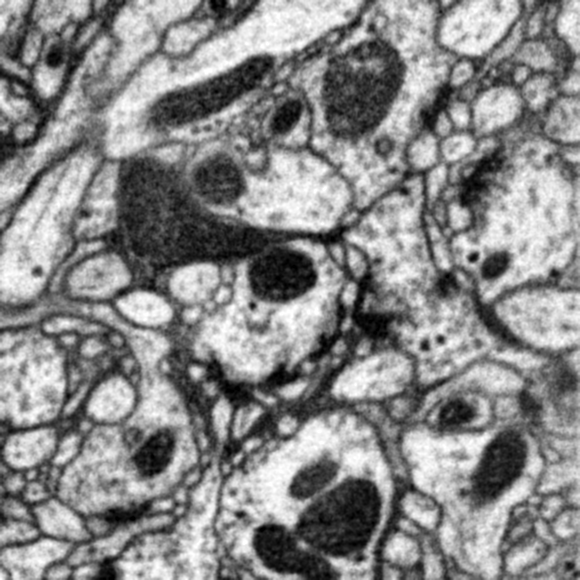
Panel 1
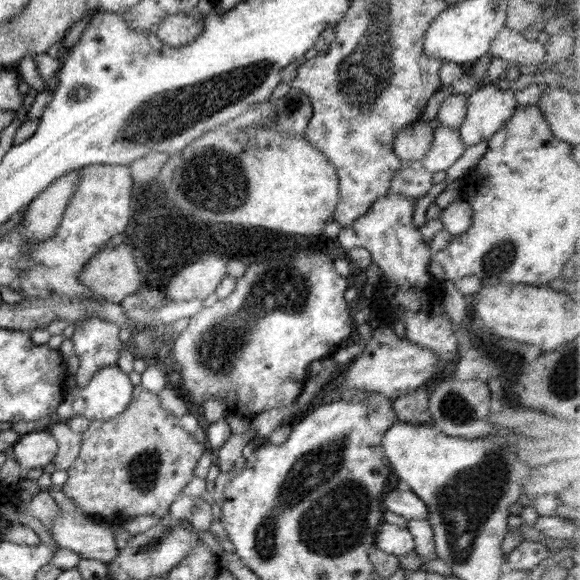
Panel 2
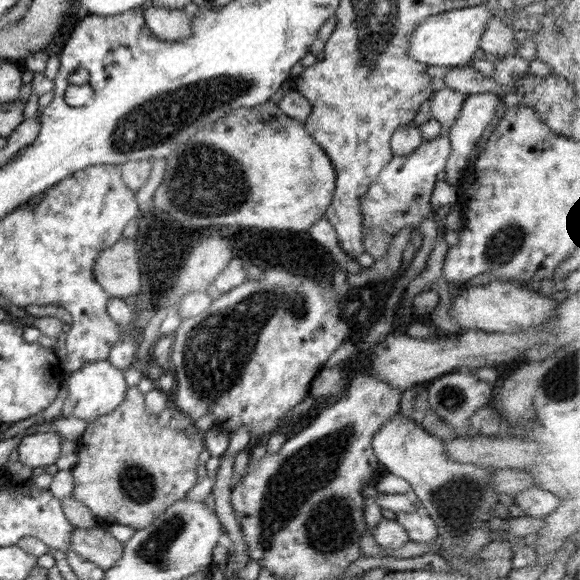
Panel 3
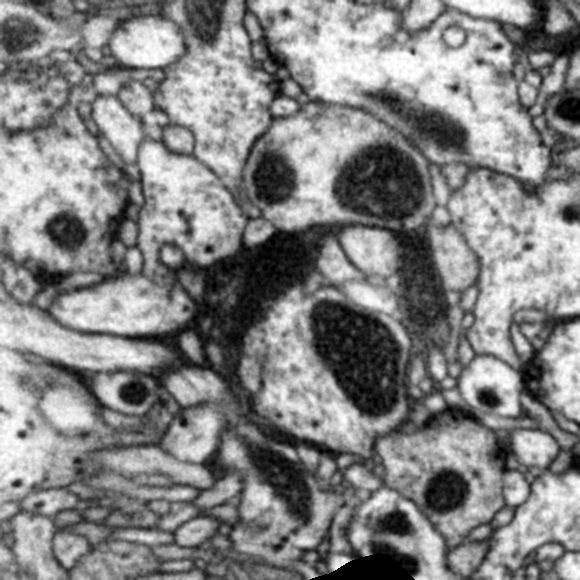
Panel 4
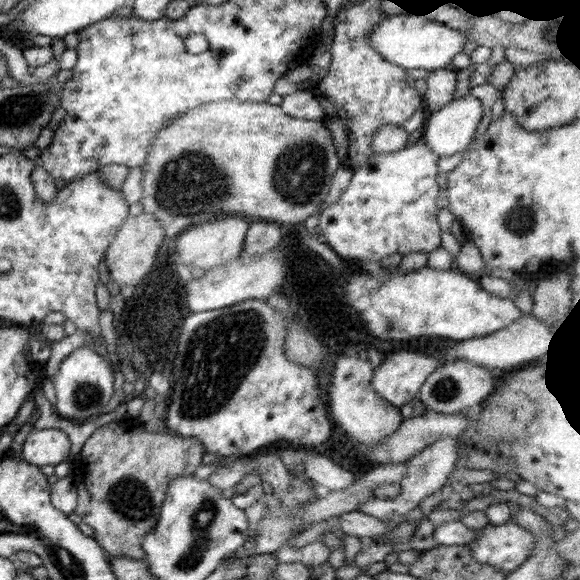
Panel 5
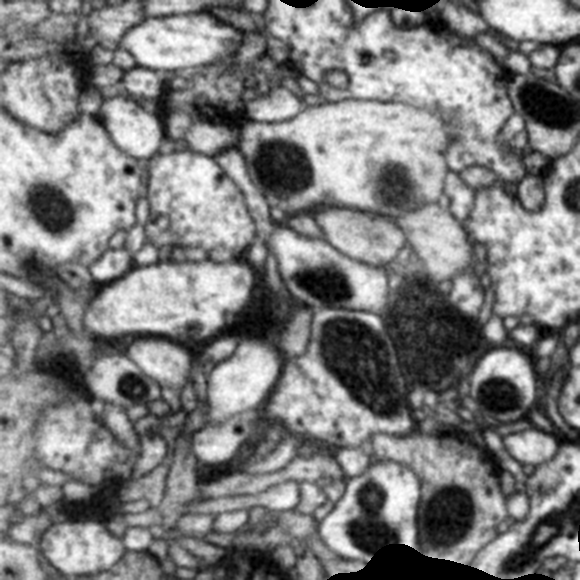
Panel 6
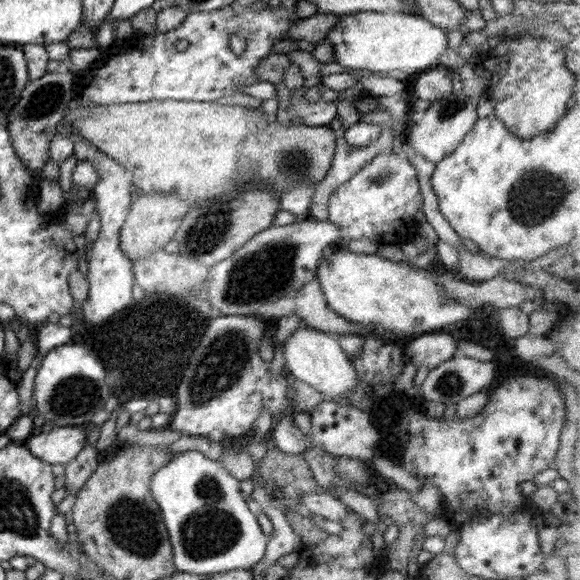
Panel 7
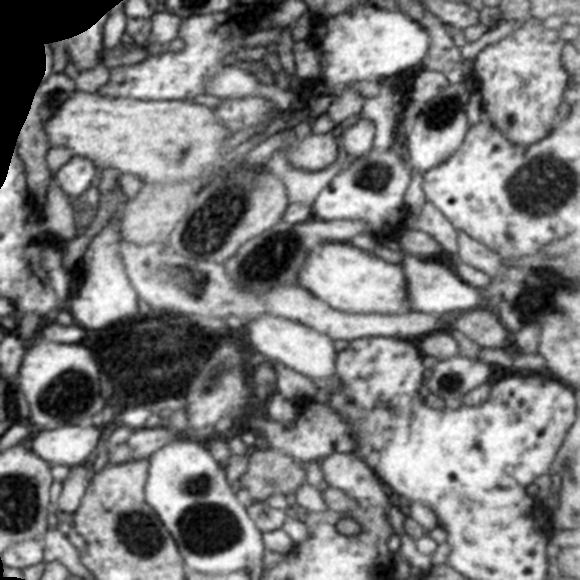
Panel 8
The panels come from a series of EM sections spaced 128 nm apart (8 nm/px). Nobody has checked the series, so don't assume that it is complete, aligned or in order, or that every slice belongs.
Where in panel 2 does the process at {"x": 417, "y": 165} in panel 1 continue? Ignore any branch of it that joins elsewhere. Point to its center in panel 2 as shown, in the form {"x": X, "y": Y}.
{"x": 411, "y": 145}

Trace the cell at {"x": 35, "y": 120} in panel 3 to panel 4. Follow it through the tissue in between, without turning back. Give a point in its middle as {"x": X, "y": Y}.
{"x": 559, "y": 251}

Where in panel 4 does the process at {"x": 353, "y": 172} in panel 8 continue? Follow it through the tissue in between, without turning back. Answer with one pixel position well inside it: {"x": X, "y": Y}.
{"x": 185, "y": 204}

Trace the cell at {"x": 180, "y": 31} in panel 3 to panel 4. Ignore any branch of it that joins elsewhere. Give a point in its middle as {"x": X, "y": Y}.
{"x": 425, "y": 7}

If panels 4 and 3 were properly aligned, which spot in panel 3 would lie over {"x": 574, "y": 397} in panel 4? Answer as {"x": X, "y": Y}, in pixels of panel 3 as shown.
{"x": 5, "y": 397}

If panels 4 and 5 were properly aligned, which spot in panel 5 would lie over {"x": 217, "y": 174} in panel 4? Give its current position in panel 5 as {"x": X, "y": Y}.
{"x": 362, "y": 174}

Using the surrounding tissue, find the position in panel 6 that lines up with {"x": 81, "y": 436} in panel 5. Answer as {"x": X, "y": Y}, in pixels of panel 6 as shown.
{"x": 498, "y": 436}

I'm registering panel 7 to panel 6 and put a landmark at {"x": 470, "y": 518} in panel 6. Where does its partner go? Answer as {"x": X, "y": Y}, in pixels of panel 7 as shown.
{"x": 109, "y": 518}

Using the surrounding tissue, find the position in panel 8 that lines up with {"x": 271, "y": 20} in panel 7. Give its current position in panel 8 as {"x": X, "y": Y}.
{"x": 271, "y": 20}

